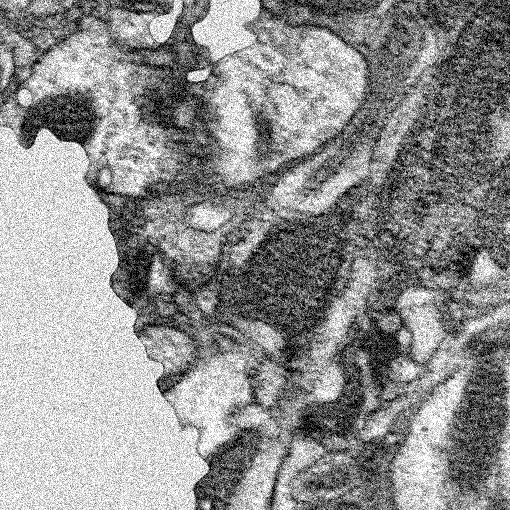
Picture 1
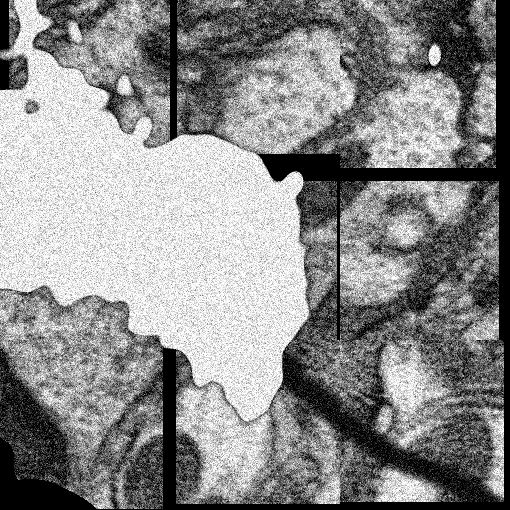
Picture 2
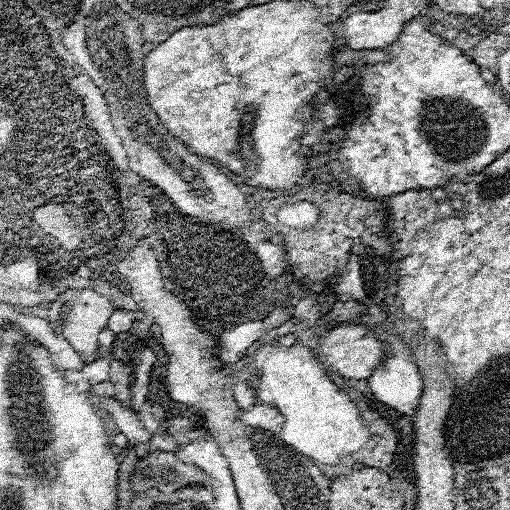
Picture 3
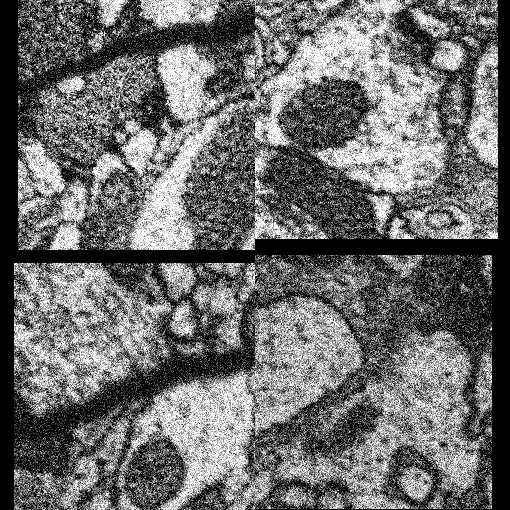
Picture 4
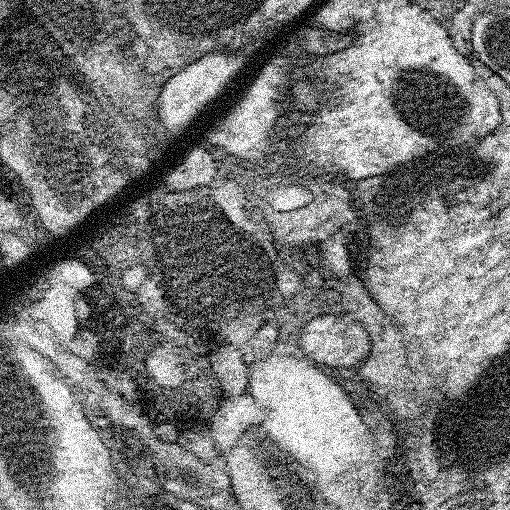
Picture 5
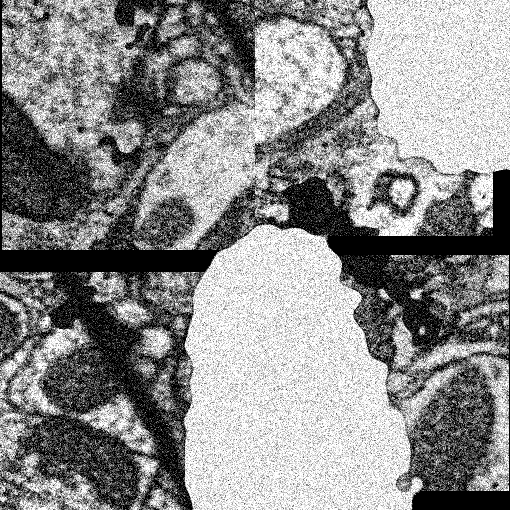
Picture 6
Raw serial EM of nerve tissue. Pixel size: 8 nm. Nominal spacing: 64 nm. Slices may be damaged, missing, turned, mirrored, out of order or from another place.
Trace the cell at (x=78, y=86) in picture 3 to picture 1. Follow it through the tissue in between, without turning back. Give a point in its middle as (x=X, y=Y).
(x=387, y=152)

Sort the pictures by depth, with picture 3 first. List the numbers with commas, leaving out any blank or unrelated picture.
3, 1, 5, 6, 4, 2

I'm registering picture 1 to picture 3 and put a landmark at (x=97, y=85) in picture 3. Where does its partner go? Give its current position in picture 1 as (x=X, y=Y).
(x=412, y=85)

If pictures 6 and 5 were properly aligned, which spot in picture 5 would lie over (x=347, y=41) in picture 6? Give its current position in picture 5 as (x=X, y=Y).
(x=154, y=78)

